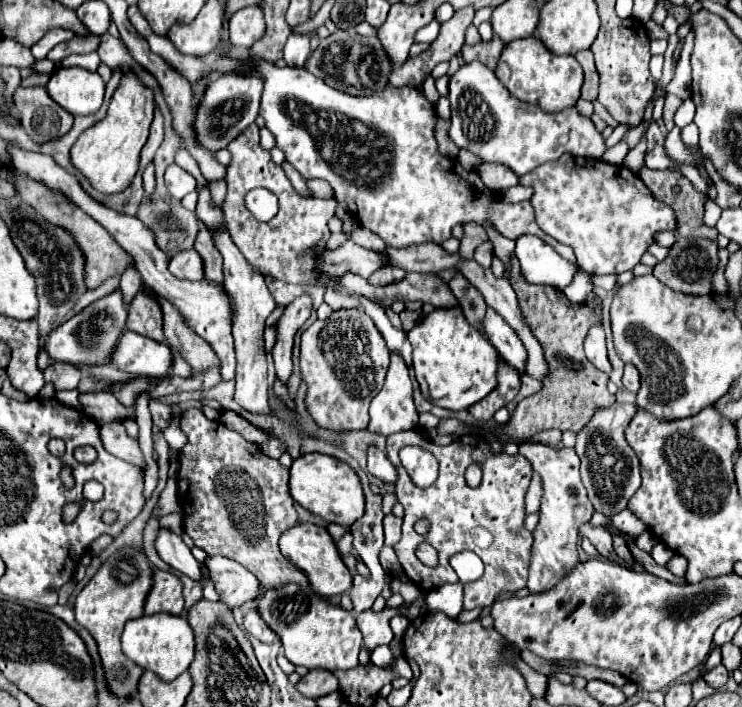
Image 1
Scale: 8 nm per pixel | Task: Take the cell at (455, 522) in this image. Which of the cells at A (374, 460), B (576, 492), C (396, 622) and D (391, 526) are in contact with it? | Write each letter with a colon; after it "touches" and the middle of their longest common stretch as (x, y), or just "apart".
A: touches (392, 464)
B: touches (530, 558)
C: apart
D: touches (401, 532)

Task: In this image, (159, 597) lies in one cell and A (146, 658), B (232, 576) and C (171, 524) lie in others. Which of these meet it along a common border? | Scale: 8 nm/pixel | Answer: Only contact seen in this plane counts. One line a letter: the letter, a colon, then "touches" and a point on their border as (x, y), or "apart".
A: touches (163, 611)
B: apart
C: apart

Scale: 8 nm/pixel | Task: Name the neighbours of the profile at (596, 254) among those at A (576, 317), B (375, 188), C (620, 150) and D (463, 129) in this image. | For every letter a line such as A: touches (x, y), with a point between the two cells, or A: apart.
A: apart
B: touches (539, 225)
C: touches (610, 163)
D: touches (557, 159)

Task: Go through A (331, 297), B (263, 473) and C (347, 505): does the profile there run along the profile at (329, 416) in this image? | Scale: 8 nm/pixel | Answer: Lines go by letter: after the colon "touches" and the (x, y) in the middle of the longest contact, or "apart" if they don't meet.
A: touches (346, 308)
B: apart
C: apart

